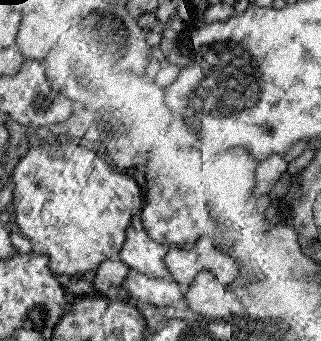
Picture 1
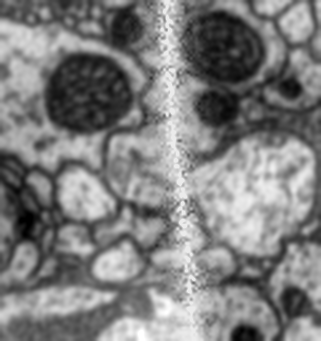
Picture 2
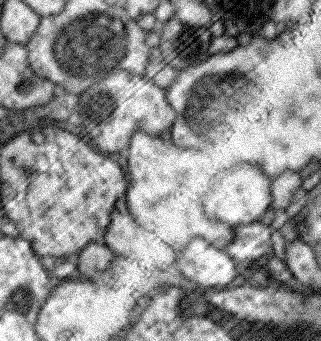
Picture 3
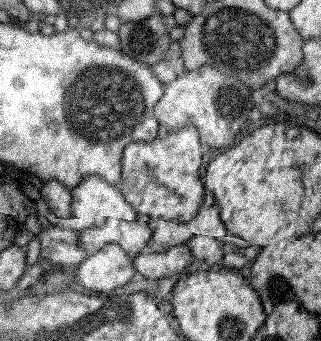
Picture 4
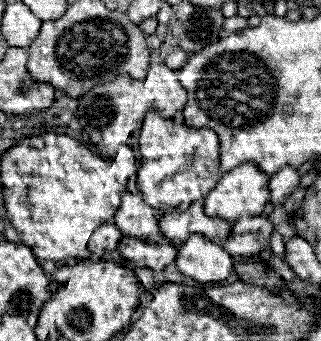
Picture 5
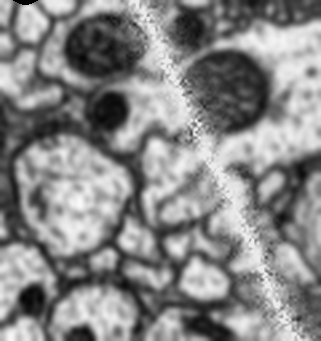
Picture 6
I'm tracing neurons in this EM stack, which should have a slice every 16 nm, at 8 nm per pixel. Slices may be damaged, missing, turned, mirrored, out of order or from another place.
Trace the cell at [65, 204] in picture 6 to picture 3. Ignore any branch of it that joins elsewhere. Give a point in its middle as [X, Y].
[59, 191]

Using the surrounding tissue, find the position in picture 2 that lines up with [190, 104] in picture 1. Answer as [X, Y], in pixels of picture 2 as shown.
[123, 89]

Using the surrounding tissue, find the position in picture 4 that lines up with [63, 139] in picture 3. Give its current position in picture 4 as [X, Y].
[266, 134]

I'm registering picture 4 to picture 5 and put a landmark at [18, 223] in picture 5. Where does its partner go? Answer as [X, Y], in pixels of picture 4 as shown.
[312, 213]

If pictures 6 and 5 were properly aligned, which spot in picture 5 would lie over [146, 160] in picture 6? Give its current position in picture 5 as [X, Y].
[145, 138]

